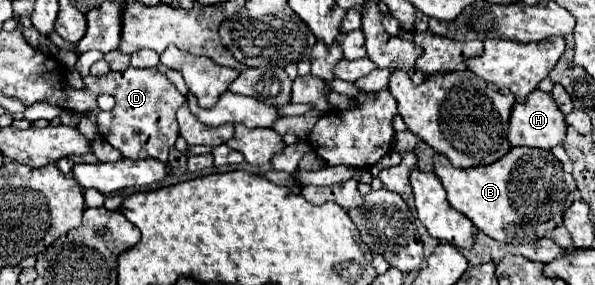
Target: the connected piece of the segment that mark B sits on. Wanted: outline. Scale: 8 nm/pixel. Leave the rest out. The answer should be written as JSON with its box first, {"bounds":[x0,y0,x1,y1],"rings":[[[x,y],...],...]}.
{"bounds":[434,147,576,243],"rings":[[[514,147],[496,165],[478,169],[456,169],[444,155],[436,153],[434,173],[448,193],[448,203],[488,237],[502,243],[534,243],[546,237],[548,231],[562,225],[562,215],[576,197],[572,173],[544,149]]]}

